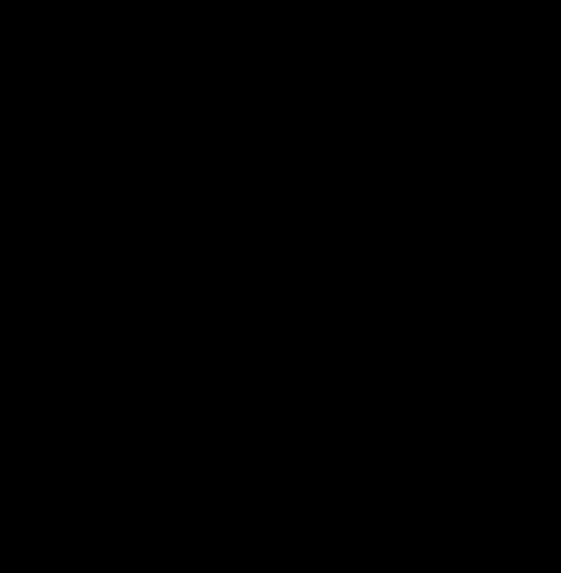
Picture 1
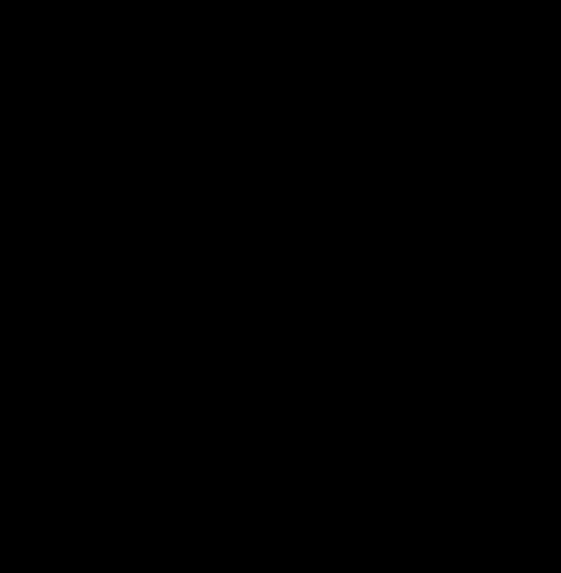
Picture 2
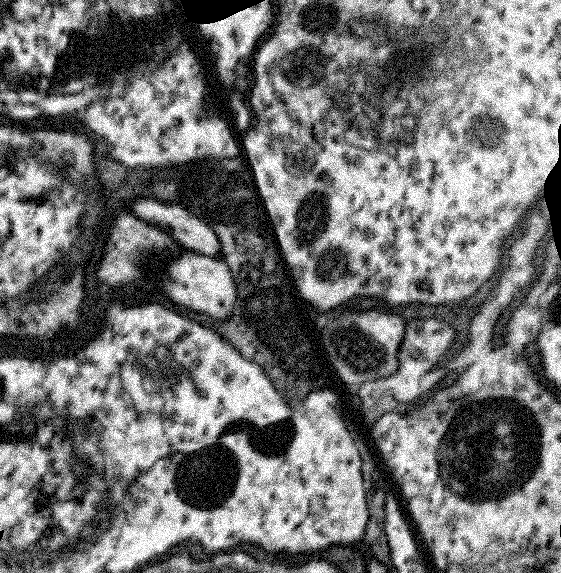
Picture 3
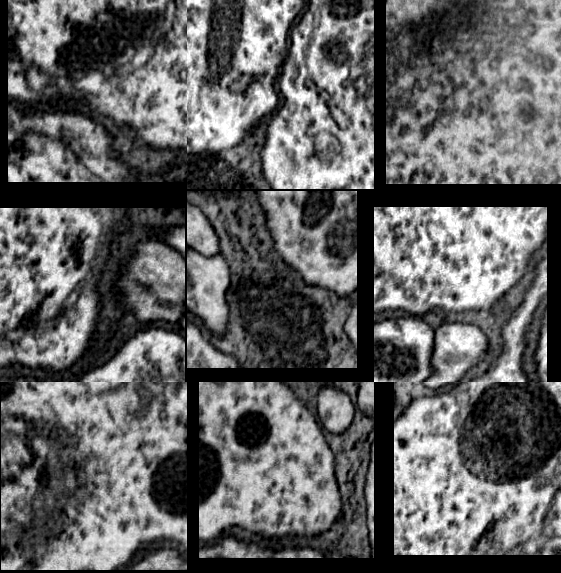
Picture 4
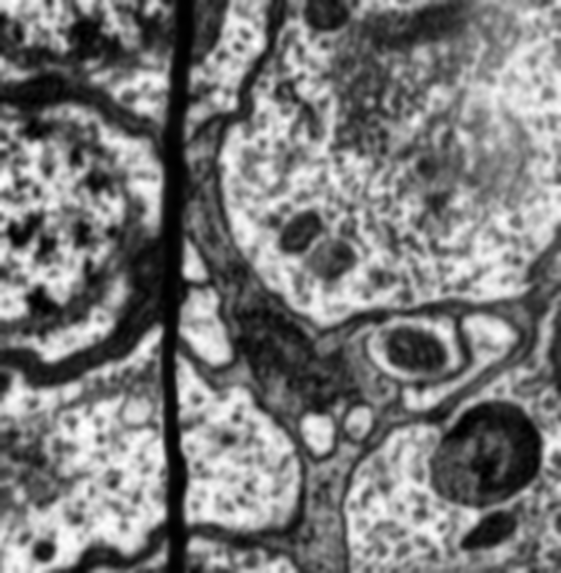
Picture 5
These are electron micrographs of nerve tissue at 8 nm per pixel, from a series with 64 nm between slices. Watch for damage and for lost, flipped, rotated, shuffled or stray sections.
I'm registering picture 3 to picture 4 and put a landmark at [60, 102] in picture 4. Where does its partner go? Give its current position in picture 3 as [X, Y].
[57, 109]

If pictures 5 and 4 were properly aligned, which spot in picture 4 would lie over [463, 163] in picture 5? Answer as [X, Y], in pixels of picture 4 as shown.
[491, 142]

